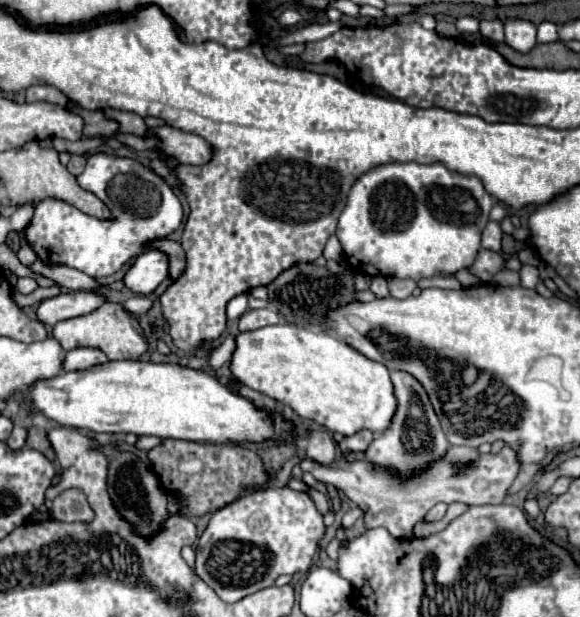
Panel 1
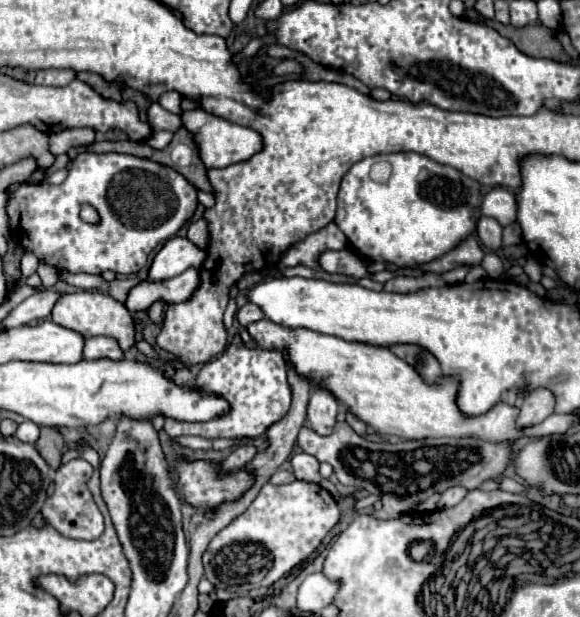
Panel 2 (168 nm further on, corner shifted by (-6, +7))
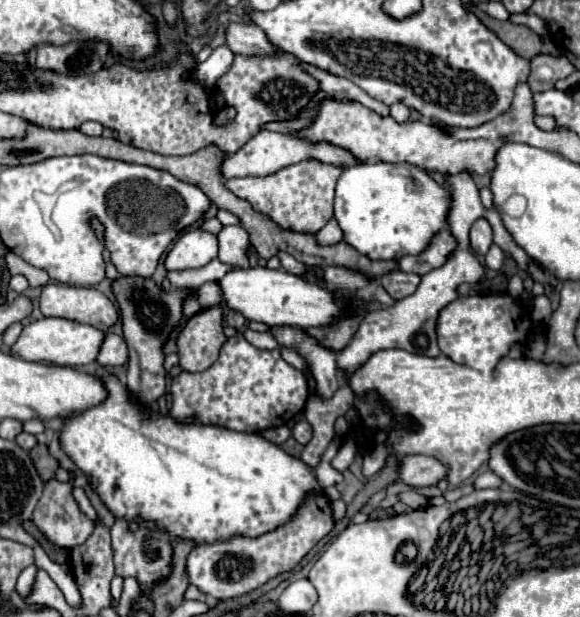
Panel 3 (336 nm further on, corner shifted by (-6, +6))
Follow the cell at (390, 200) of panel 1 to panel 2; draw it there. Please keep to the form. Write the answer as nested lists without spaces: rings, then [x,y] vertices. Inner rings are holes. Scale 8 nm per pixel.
[[[403,152],[379,154],[359,160],[343,176],[335,224],[357,254],[375,262],[385,260],[397,266],[417,266],[447,254],[447,250],[467,238],[475,230],[479,208],[479,182],[455,168],[437,164],[427,156],[407,156],[407,152],[405,156]],[[375,162],[389,162],[393,168],[389,180],[383,184],[369,178],[369,170]]]

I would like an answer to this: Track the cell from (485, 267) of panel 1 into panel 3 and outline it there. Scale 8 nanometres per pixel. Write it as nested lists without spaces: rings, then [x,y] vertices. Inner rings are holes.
[[[449,229],[439,231],[433,241],[429,243],[429,247],[415,257],[403,257],[399,261],[399,271],[403,273],[417,273],[417,275],[425,275],[431,269],[437,269],[441,265],[447,263],[447,259],[451,257],[451,253],[457,249],[457,239],[451,235]]]

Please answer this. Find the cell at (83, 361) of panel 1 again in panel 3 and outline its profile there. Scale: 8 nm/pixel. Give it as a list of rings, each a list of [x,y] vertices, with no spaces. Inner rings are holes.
[[[107,333],[99,347],[97,363],[103,367],[113,367],[113,365],[127,363],[127,357],[129,357],[129,351],[127,351],[123,337],[119,337],[115,333]]]

